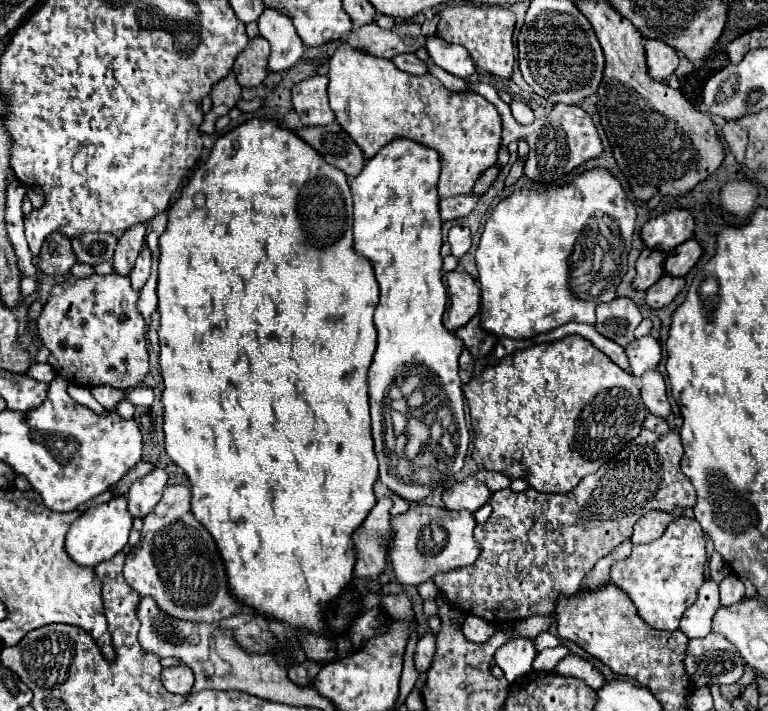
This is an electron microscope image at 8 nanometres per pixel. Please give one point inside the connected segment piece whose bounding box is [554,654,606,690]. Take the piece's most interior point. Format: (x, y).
(572, 665)

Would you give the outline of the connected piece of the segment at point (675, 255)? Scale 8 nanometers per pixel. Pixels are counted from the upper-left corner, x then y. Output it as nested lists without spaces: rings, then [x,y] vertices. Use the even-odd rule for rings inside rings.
[[[686,240],[678,248],[670,250],[664,260],[664,274],[668,276],[686,276],[690,268],[702,256],[702,248],[696,240]]]

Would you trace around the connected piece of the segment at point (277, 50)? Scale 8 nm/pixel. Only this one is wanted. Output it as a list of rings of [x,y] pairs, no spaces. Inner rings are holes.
[[[264,8],[262,16],[258,18],[258,28],[272,48],[268,72],[284,72],[302,58],[304,44],[288,16],[274,8]]]

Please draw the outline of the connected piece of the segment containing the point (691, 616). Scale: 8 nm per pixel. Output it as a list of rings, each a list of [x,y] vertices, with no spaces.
[[[706,580],[698,592],[698,600],[682,616],[680,632],[686,634],[688,638],[704,638],[706,634],[710,634],[710,624],[718,608],[720,608],[718,584],[712,580]]]

